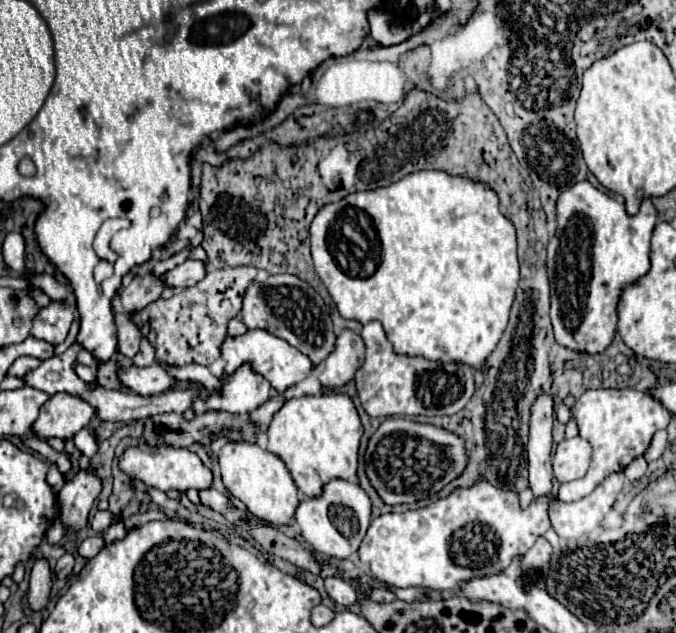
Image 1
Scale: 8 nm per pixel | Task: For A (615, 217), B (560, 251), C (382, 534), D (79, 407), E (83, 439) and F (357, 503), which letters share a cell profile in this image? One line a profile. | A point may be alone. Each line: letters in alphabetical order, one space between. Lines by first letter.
A B
C
D
E
F

